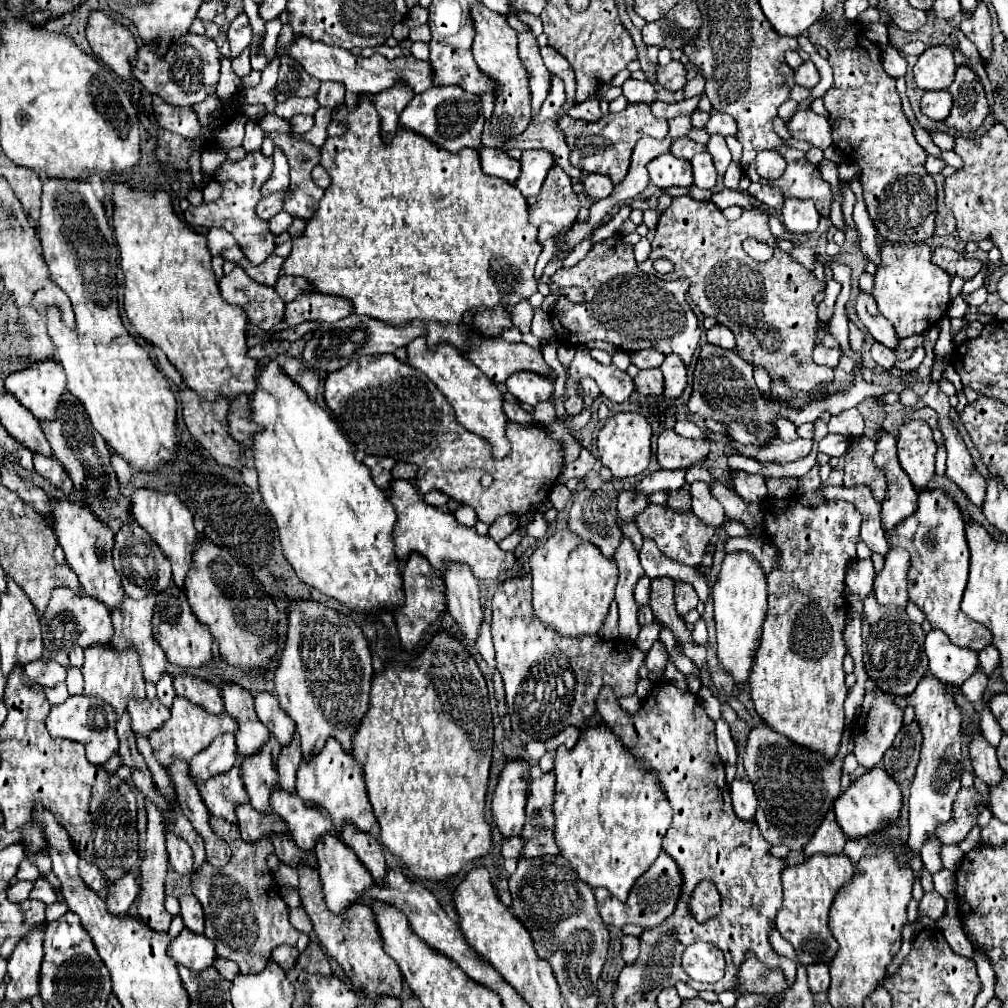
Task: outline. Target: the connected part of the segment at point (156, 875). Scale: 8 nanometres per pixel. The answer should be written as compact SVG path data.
M145 799L145 809L147 809L147 841L145 841L145 859L141 863L141 895L139 895L139 917L147 927L165 933L171 925L171 915L163 907L165 899L165 877L169 871L167 863L167 851L165 851L165 827L163 827L163 815L157 809L157 805L149 799Z

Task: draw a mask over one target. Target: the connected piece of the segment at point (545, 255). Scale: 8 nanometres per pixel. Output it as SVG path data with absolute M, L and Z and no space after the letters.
M550 237L543 242L543 250L538 258L537 267L535 267L534 277L537 279L541 279L541 275L543 275L543 271L545 266L551 259L551 255L555 253L556 250L556 238Z

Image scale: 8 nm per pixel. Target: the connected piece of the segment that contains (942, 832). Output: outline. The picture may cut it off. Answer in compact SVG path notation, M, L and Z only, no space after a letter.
M961 787L953 803L953 817L947 825L939 825L937 839L943 845L957 845L973 829L977 815L988 807L988 797L983 797L975 787Z

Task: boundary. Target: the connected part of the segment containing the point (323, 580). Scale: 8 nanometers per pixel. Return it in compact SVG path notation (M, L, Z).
M277 361L267 363L257 375L257 391L251 395L251 407L255 423L265 427L263 433L253 437L261 495L277 523L283 555L297 577L323 595L341 601L351 611L381 613L383 609L393 611L401 607L405 593L393 543L395 509L387 495L371 481L369 469L355 459L351 445L335 421L279 369Z

